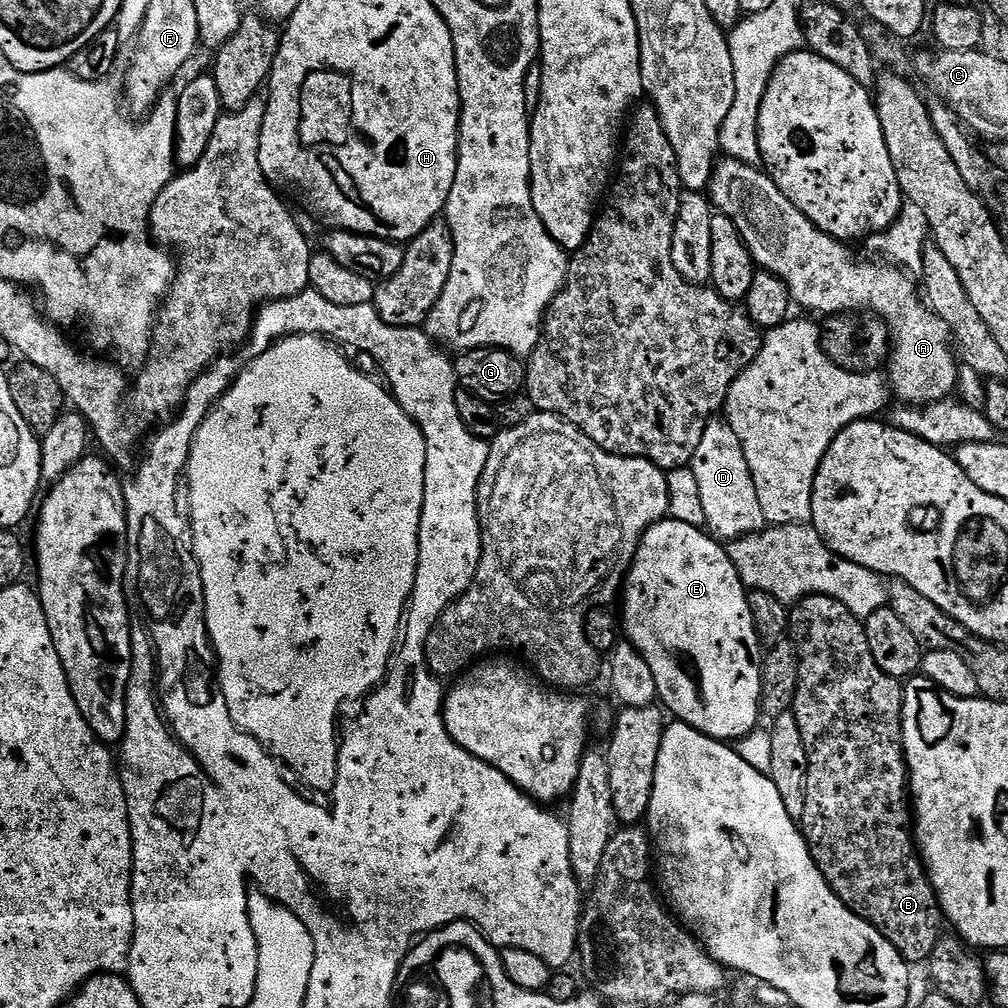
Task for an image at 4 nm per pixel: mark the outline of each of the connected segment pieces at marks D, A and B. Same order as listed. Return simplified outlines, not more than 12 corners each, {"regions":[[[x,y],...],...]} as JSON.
{"regions":[[[709,420],[690,467],[721,542],[766,523],[742,442]],[[731,158],[706,192],[757,269],[825,317],[888,323],[891,395],[957,391],[949,328],[906,273],[855,260]],[[791,605],[798,823],[909,965],[941,940],[904,684],[861,617]]]}

